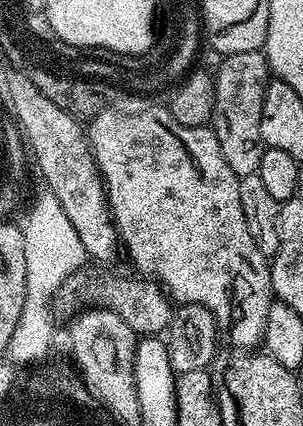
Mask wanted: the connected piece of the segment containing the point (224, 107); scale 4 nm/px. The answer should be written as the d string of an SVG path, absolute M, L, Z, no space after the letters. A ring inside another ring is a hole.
M244 51L227 53L223 56L218 73L214 78L214 116L212 128L220 143L224 163L232 167L240 179L258 172L262 150L258 140L260 131L260 111L264 107L264 91L272 79L270 64L266 61L265 52Z

